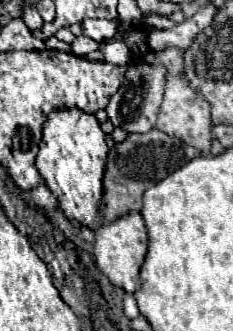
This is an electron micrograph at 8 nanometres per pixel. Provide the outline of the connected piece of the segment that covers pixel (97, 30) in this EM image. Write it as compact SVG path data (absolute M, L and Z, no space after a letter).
M90 18L82 22L82 34L96 40L96 42L104 42L104 40L112 40L118 34L118 20L98 20L98 18Z

